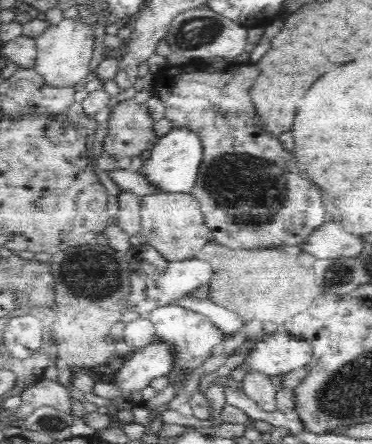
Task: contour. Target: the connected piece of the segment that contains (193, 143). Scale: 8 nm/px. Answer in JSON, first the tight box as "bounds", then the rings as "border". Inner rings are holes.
{"bounds":[136,131,202,194],"border":[[[170,131],[156,140],[150,157],[142,160],[142,167],[136,175],[156,191],[168,194],[189,193],[196,184],[202,159],[202,145],[198,136],[192,135],[190,131]]]}

